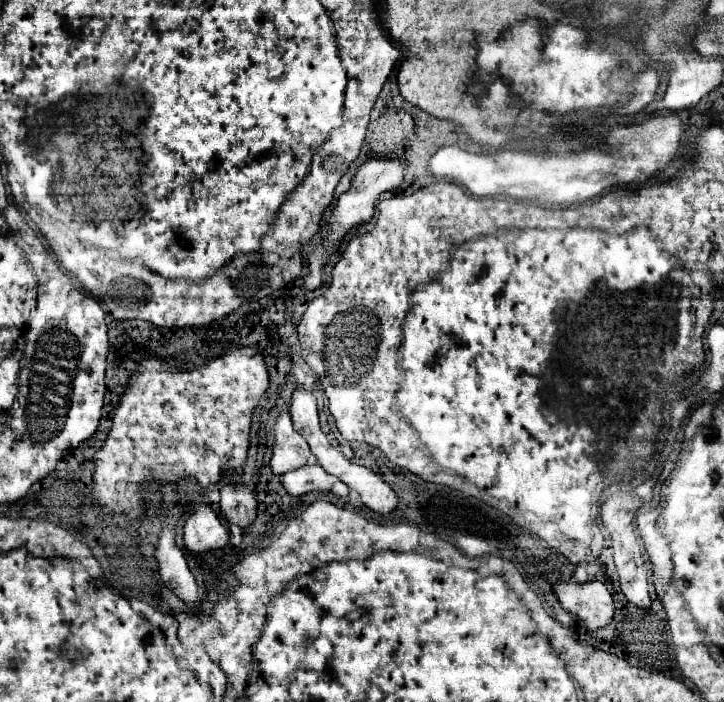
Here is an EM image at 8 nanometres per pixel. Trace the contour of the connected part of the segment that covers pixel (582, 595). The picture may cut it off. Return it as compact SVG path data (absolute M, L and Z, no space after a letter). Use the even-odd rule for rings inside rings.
M555 582L553 584L553 592L557 596L557 600L561 602L561 606L575 614L589 630L599 630L603 626L607 626L613 618L613 598L611 598L611 592L607 590L607 586L603 582L583 582L583 584L577 584L577 582Z

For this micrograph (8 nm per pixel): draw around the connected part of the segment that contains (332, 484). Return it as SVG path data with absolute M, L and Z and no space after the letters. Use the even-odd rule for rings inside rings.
M311 460L309 464L305 464L297 470L285 472L281 476L281 484L293 496L315 492L315 490L327 490L327 492L333 492L339 496L347 496L347 492L349 492L349 488L341 480L327 474L315 460Z

